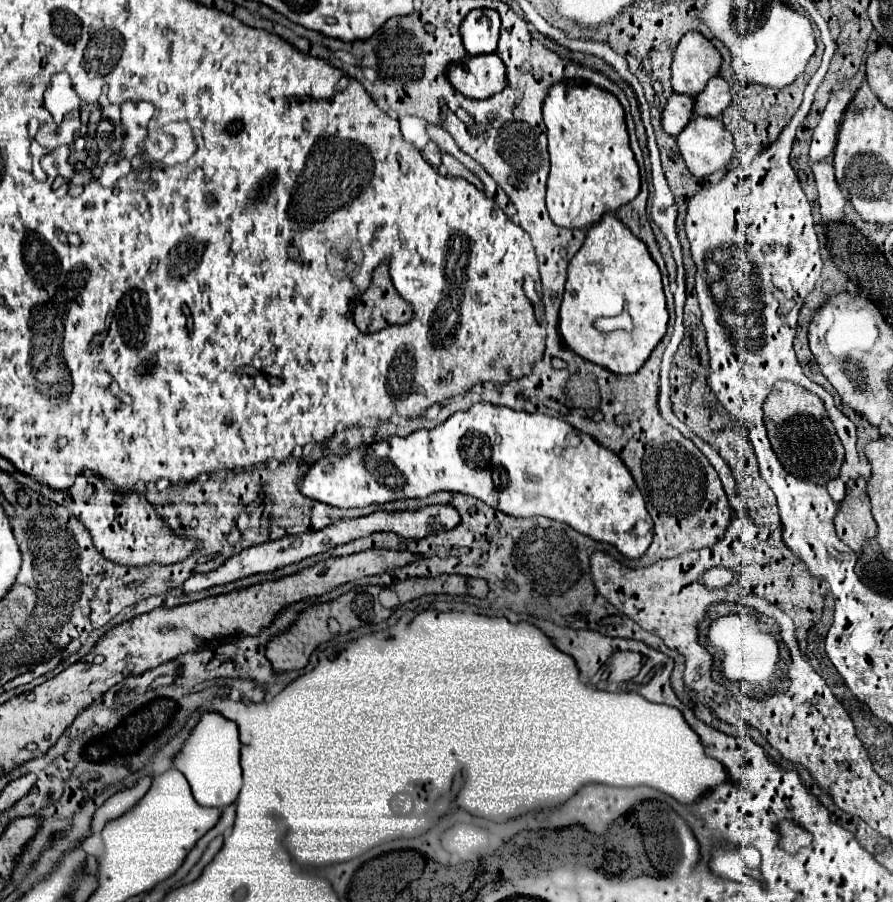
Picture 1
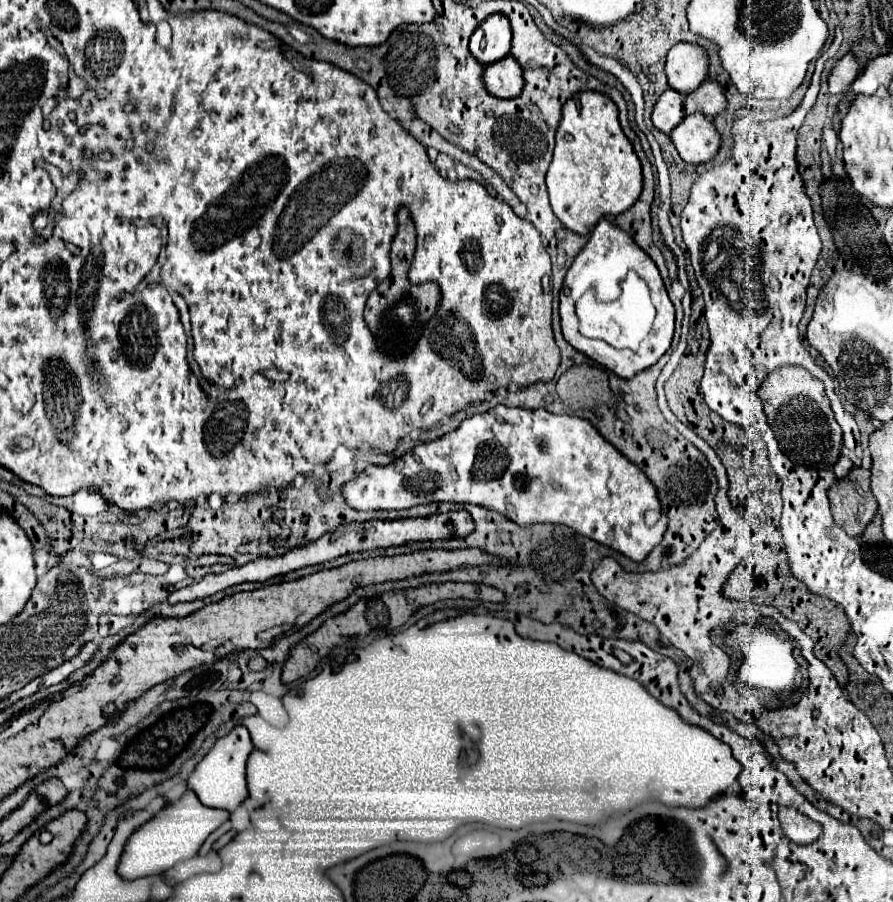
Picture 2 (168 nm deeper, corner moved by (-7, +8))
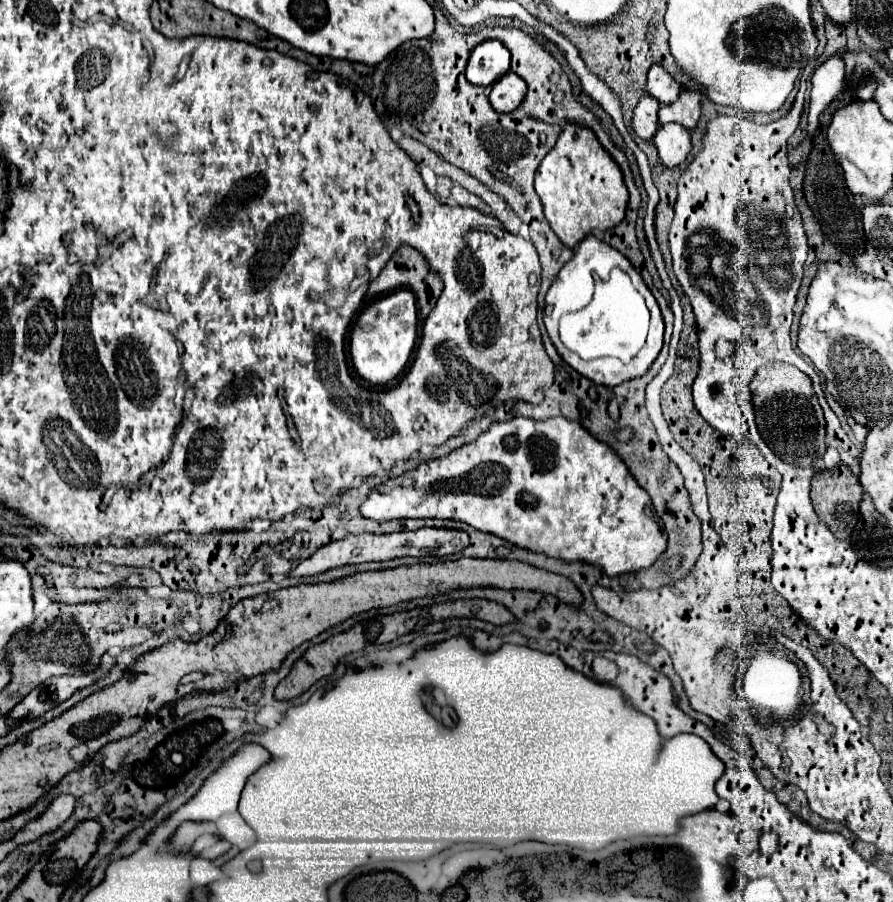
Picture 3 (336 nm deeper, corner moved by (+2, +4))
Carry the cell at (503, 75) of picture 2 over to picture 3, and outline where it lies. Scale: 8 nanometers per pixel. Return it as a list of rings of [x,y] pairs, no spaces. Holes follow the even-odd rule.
[[[508,72],[506,76],[502,76],[494,86],[492,86],[492,92],[490,92],[490,104],[496,112],[514,112],[522,100],[524,100],[524,94],[526,94],[526,82]]]

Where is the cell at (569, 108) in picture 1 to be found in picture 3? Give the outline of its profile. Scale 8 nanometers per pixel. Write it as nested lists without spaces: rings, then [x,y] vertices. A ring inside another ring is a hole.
[[[566,122],[556,146],[546,154],[536,170],[536,192],[544,206],[544,216],[564,246],[574,248],[594,230],[606,232],[624,220],[628,190],[622,172],[600,146],[594,132]]]

